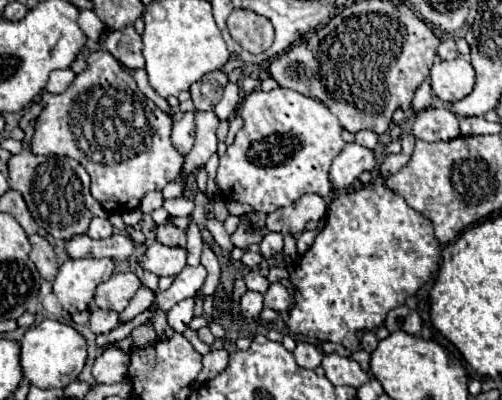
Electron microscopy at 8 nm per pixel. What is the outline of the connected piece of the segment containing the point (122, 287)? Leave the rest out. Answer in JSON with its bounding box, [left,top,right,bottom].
[94,272,140,312]

